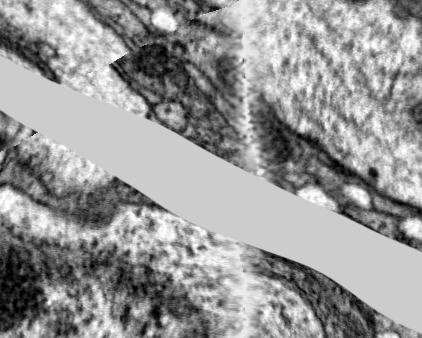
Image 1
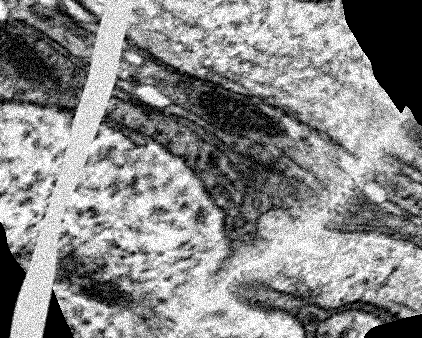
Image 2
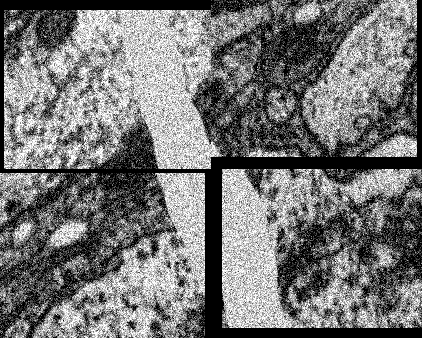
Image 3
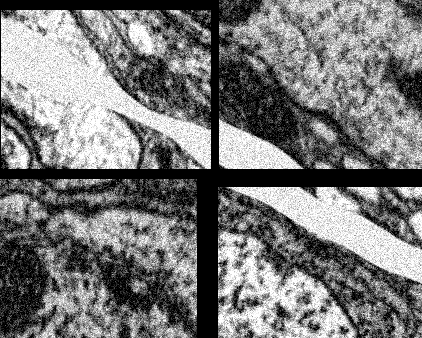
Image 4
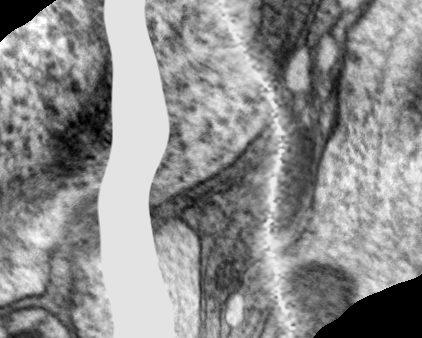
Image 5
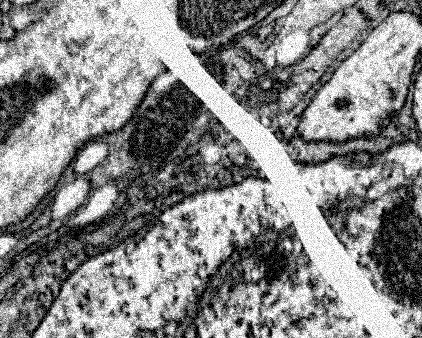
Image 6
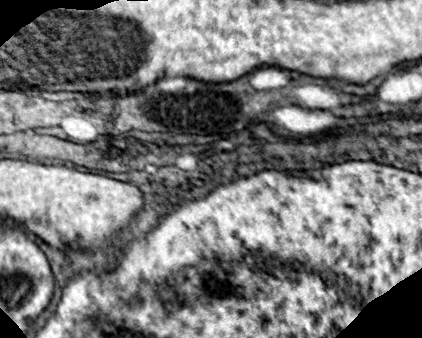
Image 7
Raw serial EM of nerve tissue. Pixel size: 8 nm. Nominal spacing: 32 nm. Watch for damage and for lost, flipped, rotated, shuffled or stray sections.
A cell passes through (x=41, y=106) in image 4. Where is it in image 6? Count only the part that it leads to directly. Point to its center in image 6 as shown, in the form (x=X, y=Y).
(x=371, y=87)

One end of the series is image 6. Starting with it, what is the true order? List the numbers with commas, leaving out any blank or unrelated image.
6, 7, 4, 5, 1, 3, 2

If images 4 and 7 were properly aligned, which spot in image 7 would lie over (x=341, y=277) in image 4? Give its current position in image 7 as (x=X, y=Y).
(x=364, y=147)

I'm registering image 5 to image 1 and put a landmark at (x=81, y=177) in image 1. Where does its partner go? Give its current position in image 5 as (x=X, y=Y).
(x=159, y=239)

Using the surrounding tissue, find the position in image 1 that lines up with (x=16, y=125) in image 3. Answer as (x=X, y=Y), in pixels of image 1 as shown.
(x=388, y=87)

